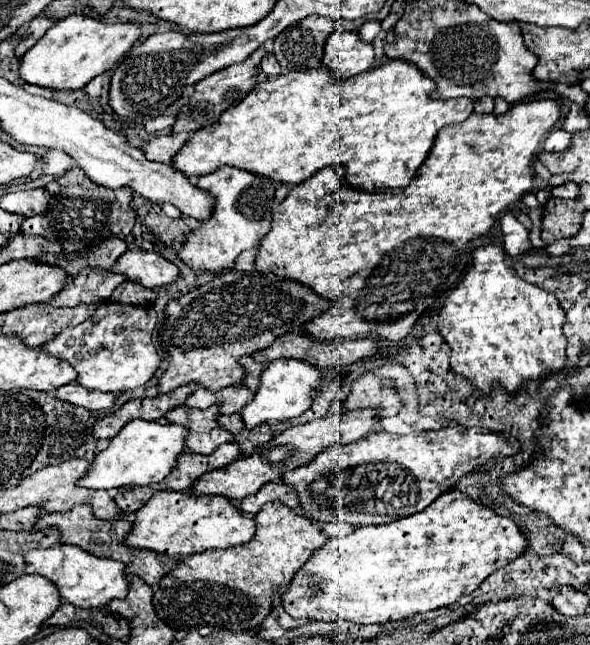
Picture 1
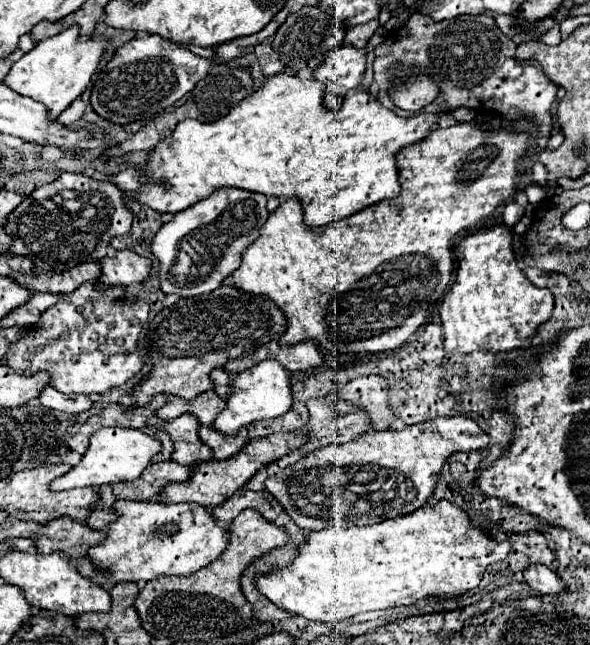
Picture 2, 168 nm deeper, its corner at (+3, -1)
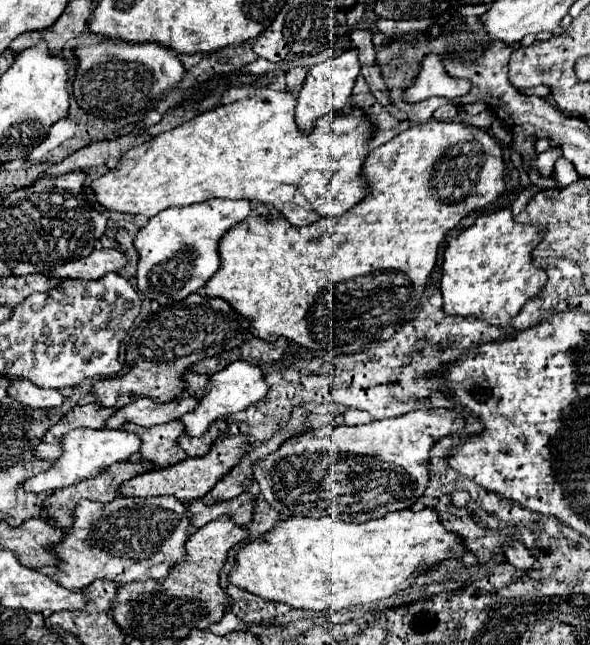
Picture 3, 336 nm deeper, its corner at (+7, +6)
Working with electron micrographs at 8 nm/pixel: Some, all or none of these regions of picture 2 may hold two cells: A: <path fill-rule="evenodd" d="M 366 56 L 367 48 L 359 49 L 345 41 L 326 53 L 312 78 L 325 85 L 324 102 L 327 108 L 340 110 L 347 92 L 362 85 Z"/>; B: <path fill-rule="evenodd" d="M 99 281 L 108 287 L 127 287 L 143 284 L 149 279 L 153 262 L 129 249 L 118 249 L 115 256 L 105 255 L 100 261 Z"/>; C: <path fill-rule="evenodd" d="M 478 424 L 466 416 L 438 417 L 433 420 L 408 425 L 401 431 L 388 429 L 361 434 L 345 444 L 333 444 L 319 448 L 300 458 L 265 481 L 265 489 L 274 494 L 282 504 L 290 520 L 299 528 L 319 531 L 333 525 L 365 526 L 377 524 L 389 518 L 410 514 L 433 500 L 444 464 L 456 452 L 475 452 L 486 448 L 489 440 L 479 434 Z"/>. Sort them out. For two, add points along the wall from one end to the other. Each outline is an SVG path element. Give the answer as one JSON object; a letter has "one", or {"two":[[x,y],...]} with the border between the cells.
{"A":"one","B":"one","C":"one"}

